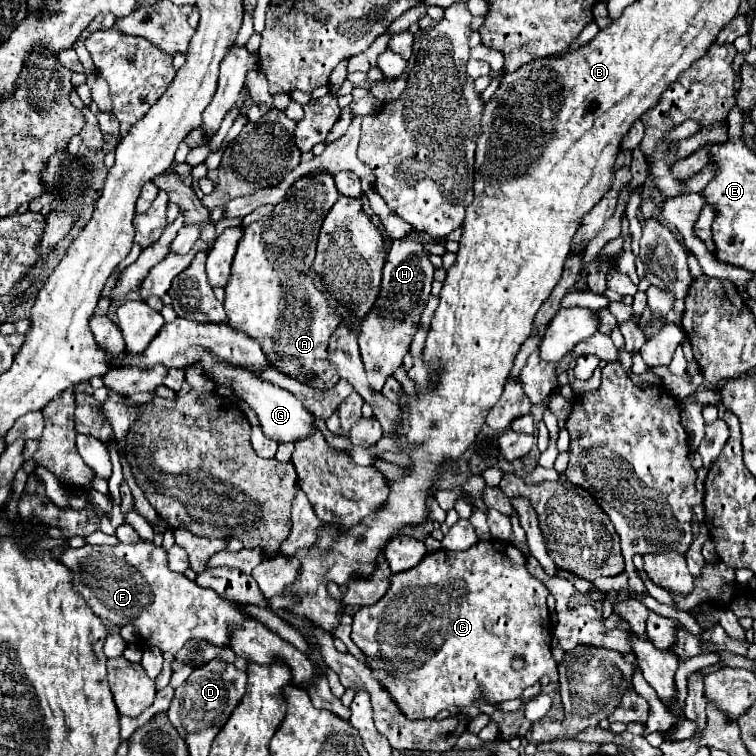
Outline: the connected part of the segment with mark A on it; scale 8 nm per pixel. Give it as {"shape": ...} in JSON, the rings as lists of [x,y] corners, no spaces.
{"shape":[[[302,177],[294,183],[270,217],[262,217],[244,229],[230,281],[224,287],[228,325],[260,341],[264,355],[280,373],[292,375],[314,389],[332,389],[340,379],[326,349],[342,313],[330,307],[326,295],[314,287],[310,277],[322,221],[338,197],[332,177]]]}

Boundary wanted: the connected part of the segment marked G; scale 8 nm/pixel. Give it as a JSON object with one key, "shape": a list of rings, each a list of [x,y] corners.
{"shape":[[[206,353],[206,357],[202,357],[200,363],[204,365],[206,373],[210,373],[216,383],[228,385],[246,405],[250,405],[250,409],[258,415],[260,427],[262,427],[262,431],[264,431],[264,435],[268,439],[272,439],[276,443],[298,443],[298,441],[302,441],[302,439],[306,439],[306,437],[310,437],[314,433],[316,425],[314,425],[312,413],[294,395],[290,395],[288,391],[284,391],[284,389],[280,389],[276,385],[260,381],[252,373],[236,369],[232,363],[226,363],[226,361],[214,357],[212,353]]]}

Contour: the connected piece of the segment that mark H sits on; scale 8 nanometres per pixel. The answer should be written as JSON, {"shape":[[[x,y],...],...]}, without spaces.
{"shape":[[[412,231],[406,239],[392,241],[392,249],[388,253],[388,259],[382,269],[382,283],[380,283],[380,295],[374,301],[368,315],[360,321],[360,354],[367,380],[374,391],[380,391],[386,377],[392,375],[398,365],[402,363],[402,357],[410,349],[410,341],[414,337],[416,321],[420,317],[420,311],[424,309],[430,285],[434,281],[434,265],[428,261],[428,251],[414,239],[418,231]]]}

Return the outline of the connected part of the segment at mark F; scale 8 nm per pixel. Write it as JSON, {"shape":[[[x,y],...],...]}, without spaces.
{"shape":[[[140,541],[134,545],[118,543],[116,547],[84,545],[80,549],[66,549],[60,555],[60,561],[72,571],[76,593],[82,595],[86,605],[100,619],[108,619],[118,627],[124,627],[126,623],[136,625],[142,641],[146,645],[158,645],[162,651],[178,653],[182,645],[190,639],[206,639],[216,647],[224,647],[230,643],[228,623],[242,623],[244,619],[248,619],[248,615],[238,609],[238,603],[222,601],[222,597],[218,597],[214,591],[202,589],[194,585],[194,581],[186,579],[182,573],[170,571],[164,547],[156,547],[152,541]]]}

